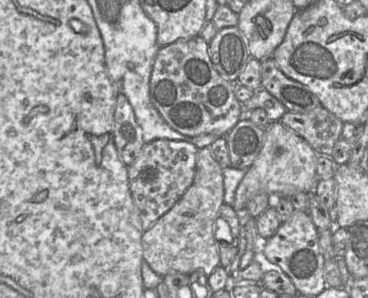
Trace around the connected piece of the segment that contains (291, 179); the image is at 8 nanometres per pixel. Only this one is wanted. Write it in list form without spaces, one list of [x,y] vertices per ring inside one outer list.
[[[271,121],[264,128],[264,143],[257,158],[236,189],[233,209],[245,213],[247,203],[258,193],[288,196],[297,192],[315,192],[319,180],[316,172],[317,155],[295,131],[280,121]]]

